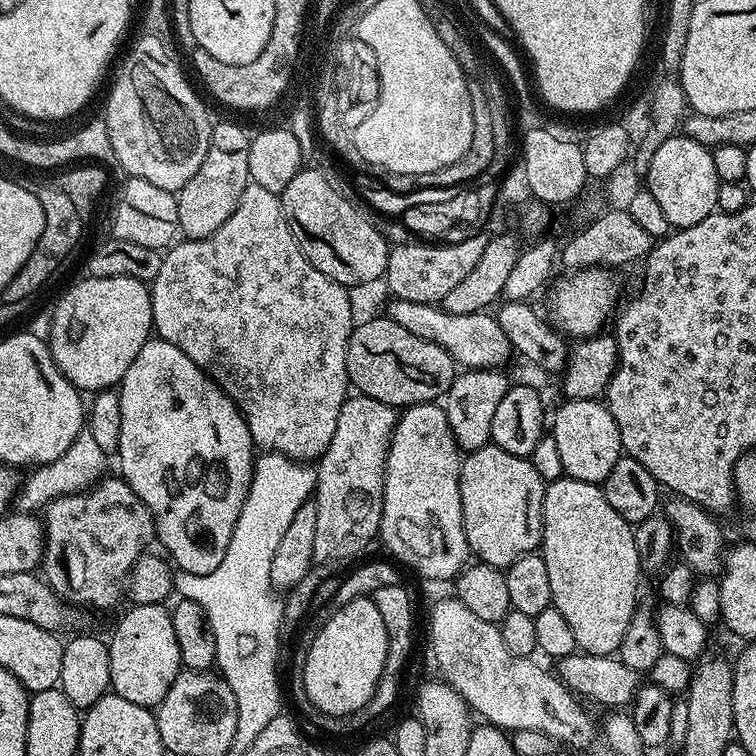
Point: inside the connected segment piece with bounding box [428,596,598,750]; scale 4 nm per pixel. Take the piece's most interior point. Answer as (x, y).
(513, 692)

